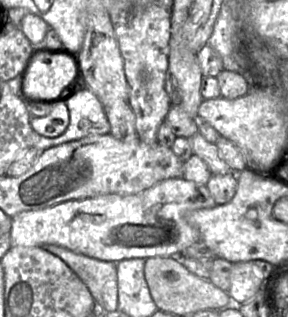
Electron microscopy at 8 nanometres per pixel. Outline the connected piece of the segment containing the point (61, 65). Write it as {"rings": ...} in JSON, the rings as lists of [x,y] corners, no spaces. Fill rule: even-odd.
{"rings":[[[38,54],[28,65],[22,78],[24,93],[35,99],[57,97],[64,89],[71,88],[75,79],[75,63],[66,55]]]}

